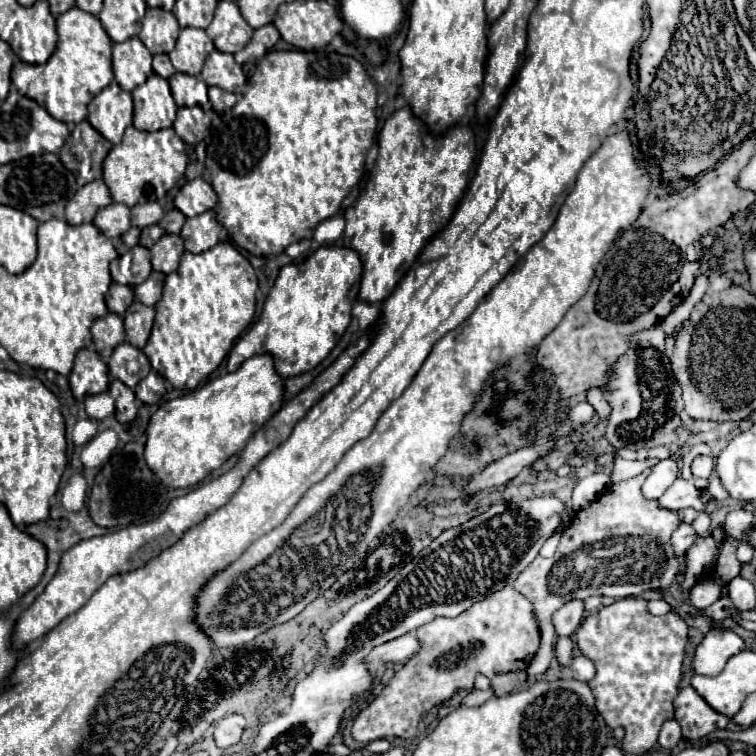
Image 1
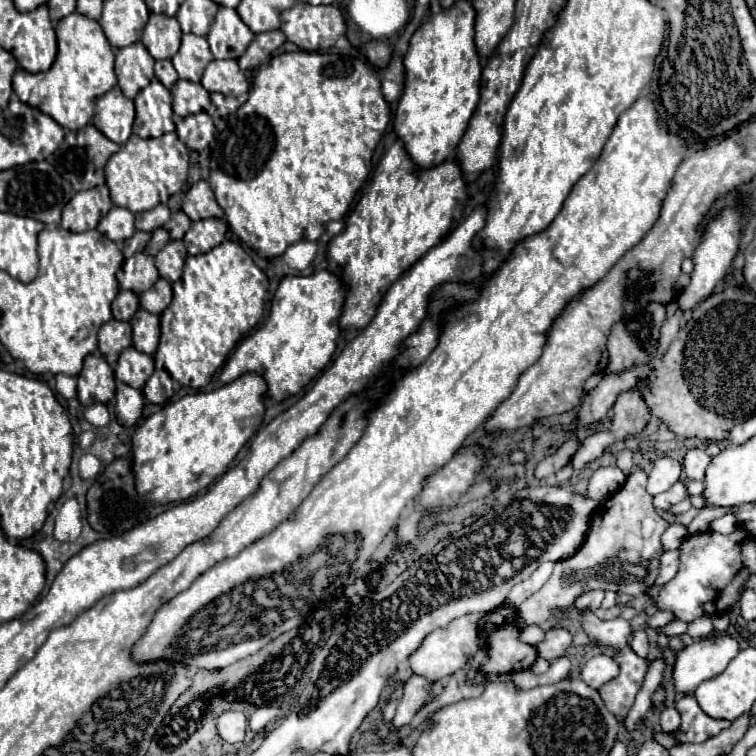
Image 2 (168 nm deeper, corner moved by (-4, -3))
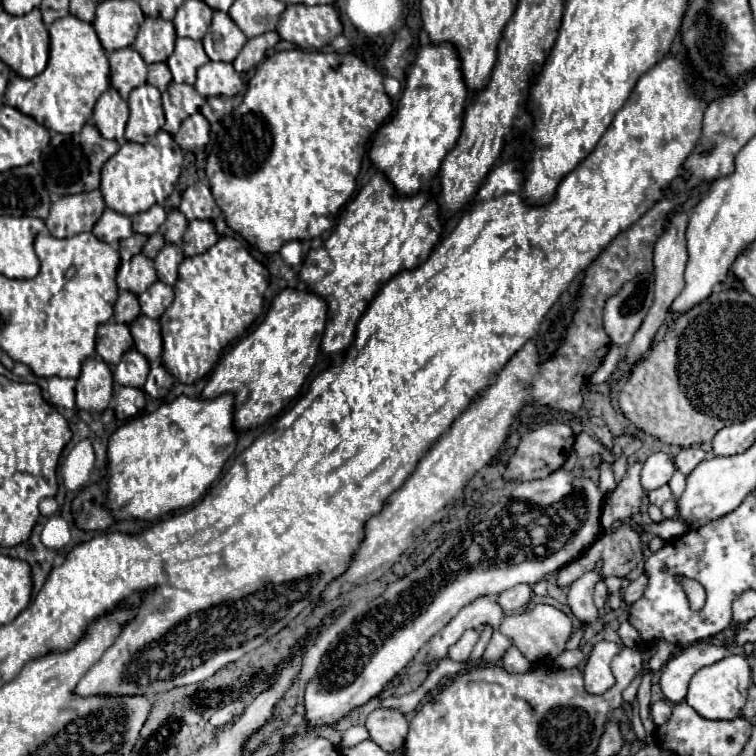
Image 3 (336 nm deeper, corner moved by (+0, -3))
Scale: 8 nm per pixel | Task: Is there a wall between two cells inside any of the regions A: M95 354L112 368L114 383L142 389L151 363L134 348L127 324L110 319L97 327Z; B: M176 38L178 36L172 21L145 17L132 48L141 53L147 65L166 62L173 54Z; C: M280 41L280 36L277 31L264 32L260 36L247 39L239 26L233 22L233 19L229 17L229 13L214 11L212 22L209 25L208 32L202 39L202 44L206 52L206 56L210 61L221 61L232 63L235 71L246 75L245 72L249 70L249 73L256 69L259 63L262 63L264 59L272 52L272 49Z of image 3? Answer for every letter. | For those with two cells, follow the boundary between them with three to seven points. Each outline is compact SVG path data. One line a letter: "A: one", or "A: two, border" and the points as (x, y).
A: two, border (133, 347), (120, 358), (113, 368)
B: one
C: two, border (248, 39), (239, 51), (232, 63)

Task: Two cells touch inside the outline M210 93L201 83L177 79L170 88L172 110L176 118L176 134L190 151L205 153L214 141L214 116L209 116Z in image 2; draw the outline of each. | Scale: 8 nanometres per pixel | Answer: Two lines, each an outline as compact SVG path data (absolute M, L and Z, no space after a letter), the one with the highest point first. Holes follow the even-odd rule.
M177 79L176 84L170 88L174 117L209 112L213 108L209 95L210 93L201 86L201 83Z
M198 112L190 116L176 118L176 134L179 140L190 151L205 153L209 145L214 141L215 123L211 112Z

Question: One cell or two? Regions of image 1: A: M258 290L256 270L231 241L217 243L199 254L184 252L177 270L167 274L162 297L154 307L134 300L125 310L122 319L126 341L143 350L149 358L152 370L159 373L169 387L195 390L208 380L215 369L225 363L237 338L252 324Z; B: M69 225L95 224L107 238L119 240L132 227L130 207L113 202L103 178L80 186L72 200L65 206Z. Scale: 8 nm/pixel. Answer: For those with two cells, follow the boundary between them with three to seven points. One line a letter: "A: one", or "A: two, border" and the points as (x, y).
A: two, border (154, 307), (152, 326), (143, 349)
B: two, border (114, 202), (101, 208), (94, 215), (93, 223)

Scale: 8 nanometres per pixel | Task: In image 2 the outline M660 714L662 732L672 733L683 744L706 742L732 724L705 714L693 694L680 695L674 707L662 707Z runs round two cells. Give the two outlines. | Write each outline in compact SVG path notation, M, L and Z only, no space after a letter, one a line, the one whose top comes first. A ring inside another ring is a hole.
M693 694L680 695L678 699L676 699L674 707L679 712L680 725L672 735L683 744L706 742L709 738L719 735L723 729L731 727L732 724L732 721L730 720L711 718L711 716L705 714L705 712L701 710L701 707Z
M662 707L660 714L662 732L676 732L680 725L680 715L677 709L675 707Z

